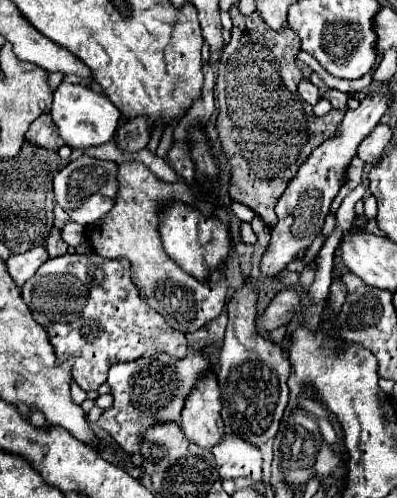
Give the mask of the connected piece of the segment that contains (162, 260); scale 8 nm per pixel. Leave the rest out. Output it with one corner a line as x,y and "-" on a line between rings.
118,163
120,169
120,189
118,201
106,217
100,221
98,239
88,239
92,251
100,257
126,257
132,263
132,277
138,285
140,297
164,315
168,325
180,333
192,333
204,323
218,317
226,303
226,265
210,273
208,281
202,283
188,275
176,261
168,257
162,249
160,237
160,215
172,201
182,201
192,207
202,207
204,201
194,195
186,183
162,183
158,181
146,165
142,163

